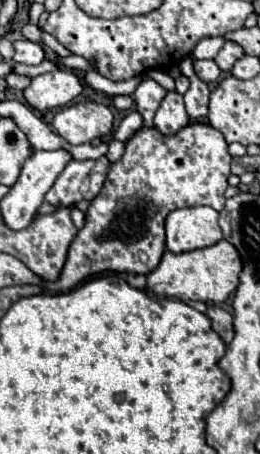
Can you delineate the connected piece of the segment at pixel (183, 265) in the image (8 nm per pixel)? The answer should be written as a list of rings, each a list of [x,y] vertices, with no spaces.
[[[220,241],[212,247],[186,251],[186,253],[170,253],[166,251],[160,265],[146,275],[146,287],[162,297],[176,297],[182,301],[204,301],[204,303],[222,303],[236,291],[240,273],[240,255],[236,247],[228,241]]]

